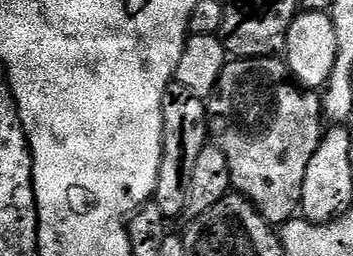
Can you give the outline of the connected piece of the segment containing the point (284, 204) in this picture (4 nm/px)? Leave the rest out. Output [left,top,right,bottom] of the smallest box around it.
[208,58,324,226]

